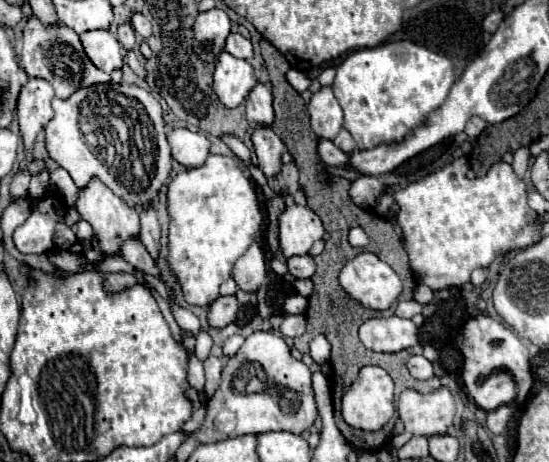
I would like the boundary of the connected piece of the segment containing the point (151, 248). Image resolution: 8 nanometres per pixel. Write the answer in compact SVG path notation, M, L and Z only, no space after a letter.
M145 206L141 210L141 234L139 234L143 246L147 248L147 252L157 260L159 258L159 250L161 250L161 226L159 220L155 216L155 208L153 206Z

